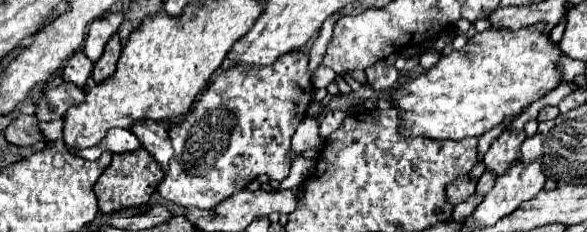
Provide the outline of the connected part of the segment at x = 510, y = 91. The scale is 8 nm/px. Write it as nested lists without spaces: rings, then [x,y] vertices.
[[[536,23],[536,25],[530,25],[530,27],[518,29],[518,31],[492,31],[492,29],[486,29],[484,33],[476,33],[476,35],[470,39],[470,42],[467,42],[464,49],[452,51],[450,55],[442,55],[440,61],[438,61],[438,65],[432,67],[428,73],[422,73],[422,75],[418,75],[416,79],[410,79],[410,81],[406,81],[404,85],[400,85],[400,87],[394,91],[392,99],[394,99],[394,105],[404,111],[404,115],[402,115],[402,129],[400,129],[402,135],[404,135],[404,137],[422,135],[422,137],[432,137],[432,139],[454,139],[454,141],[460,141],[460,139],[466,139],[466,137],[480,137],[480,135],[484,135],[486,131],[490,131],[492,127],[500,125],[506,117],[518,117],[532,101],[536,101],[536,99],[544,97],[548,91],[556,89],[556,87],[562,83],[562,73],[560,73],[560,69],[558,69],[558,61],[564,59],[566,55],[560,51],[560,45],[556,45],[556,43],[550,39],[550,35],[544,31],[544,27],[546,27],[544,23]]]

